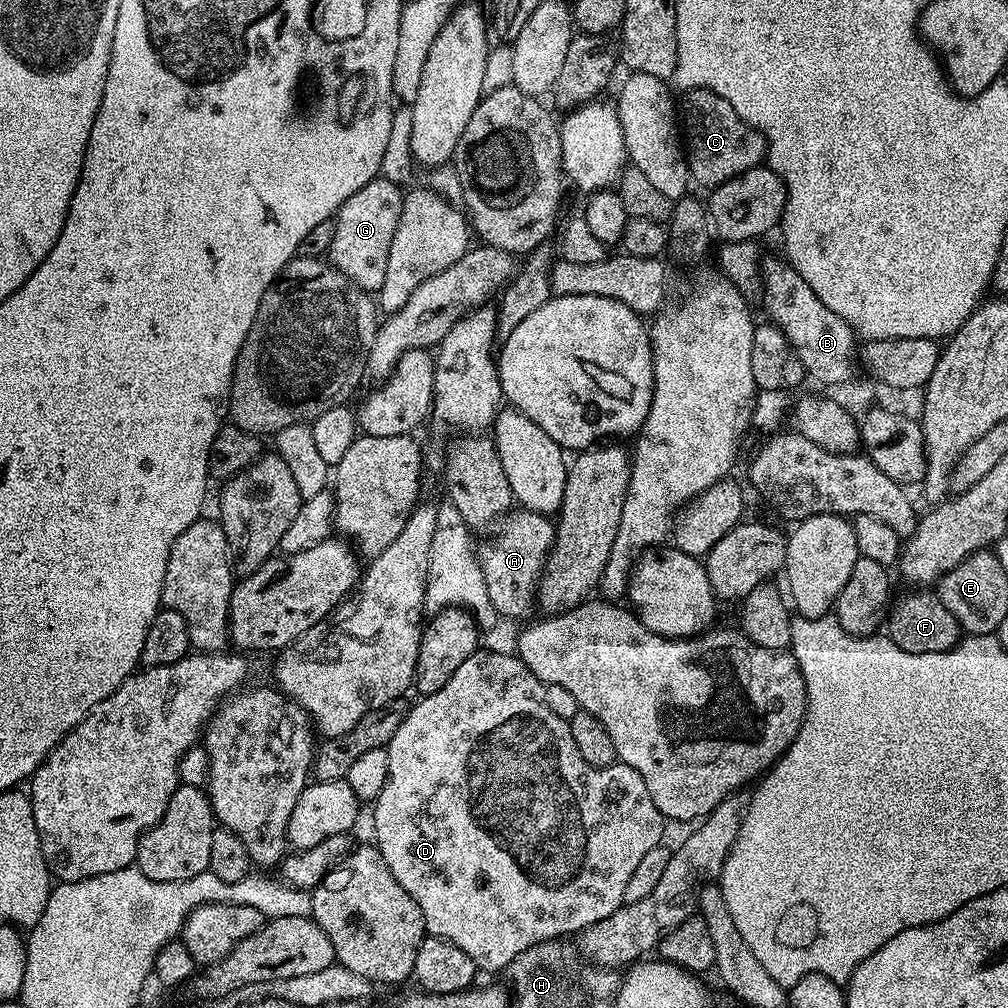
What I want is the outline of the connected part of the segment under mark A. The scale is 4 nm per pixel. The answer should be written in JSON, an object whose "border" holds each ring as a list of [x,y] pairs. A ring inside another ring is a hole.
{"border":[[[512,510],[499,521],[495,532],[493,540],[486,541],[478,548],[482,578],[486,578],[486,594],[490,594],[490,602],[497,617],[524,616],[528,607],[534,604],[544,562],[556,539],[556,529],[549,517],[537,512]]]}

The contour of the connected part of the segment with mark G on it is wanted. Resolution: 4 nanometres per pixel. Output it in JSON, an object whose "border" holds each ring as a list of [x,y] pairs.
{"border":[[[383,178],[370,181],[362,190],[350,194],[336,211],[333,241],[326,256],[331,267],[346,274],[369,294],[379,293],[386,278],[386,261],[390,258],[390,242],[394,242],[394,230],[398,230],[398,218],[402,218],[405,193],[401,185]]]}

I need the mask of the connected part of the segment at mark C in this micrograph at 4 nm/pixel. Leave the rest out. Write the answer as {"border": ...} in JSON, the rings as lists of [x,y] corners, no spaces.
{"border":[[[705,88],[689,89],[682,100],[682,132],[689,177],[713,188],[748,169],[759,167],[767,155],[767,140],[721,95]]]}

